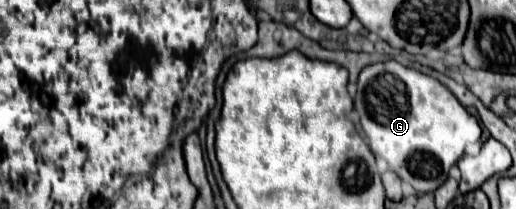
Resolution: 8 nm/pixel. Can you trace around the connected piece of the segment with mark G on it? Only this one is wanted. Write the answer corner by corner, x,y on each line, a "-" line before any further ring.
394,60
370,64
360,72
354,108
360,116
362,130
370,140
372,154
382,156
388,162
390,170
394,170
404,182
414,186
418,192
434,192
446,180
450,166
454,166
464,154
477,155
481,150
480,124
464,110
456,96
438,80
418,70
406,68

